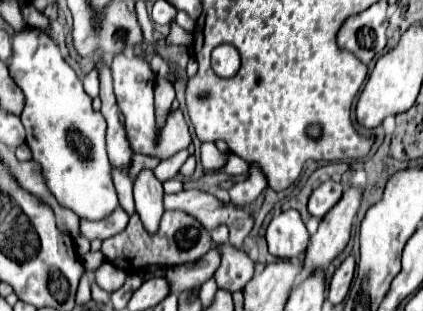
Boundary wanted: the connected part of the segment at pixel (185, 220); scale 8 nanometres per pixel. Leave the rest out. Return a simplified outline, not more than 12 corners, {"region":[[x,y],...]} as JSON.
{"region":[[164,211],[148,235],[140,215],[102,243],[114,267],[194,263],[210,235],[182,211]]}

